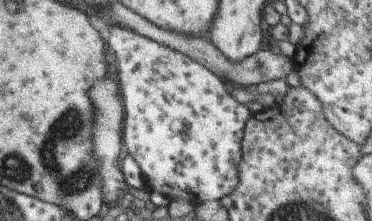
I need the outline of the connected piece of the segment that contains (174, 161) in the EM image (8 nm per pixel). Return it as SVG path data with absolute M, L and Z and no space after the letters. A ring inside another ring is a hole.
M110 25L107 28L108 38L106 38L106 48L111 53L110 62L114 64L114 74L118 78L117 86L122 100L123 119L121 126L121 137L123 153L130 155L136 166L139 166L143 184L152 193L156 193L169 201L172 200L188 200L193 205L206 201L218 201L222 197L230 194L238 182L237 169L239 168L239 160L241 159L241 138L246 119L250 116L250 112L246 107L238 103L229 92L229 86L220 80L215 74L212 74L206 67L200 63L194 62L191 58L184 56L181 52L172 50L159 42L154 42L151 38L131 31L128 27L120 25Z

